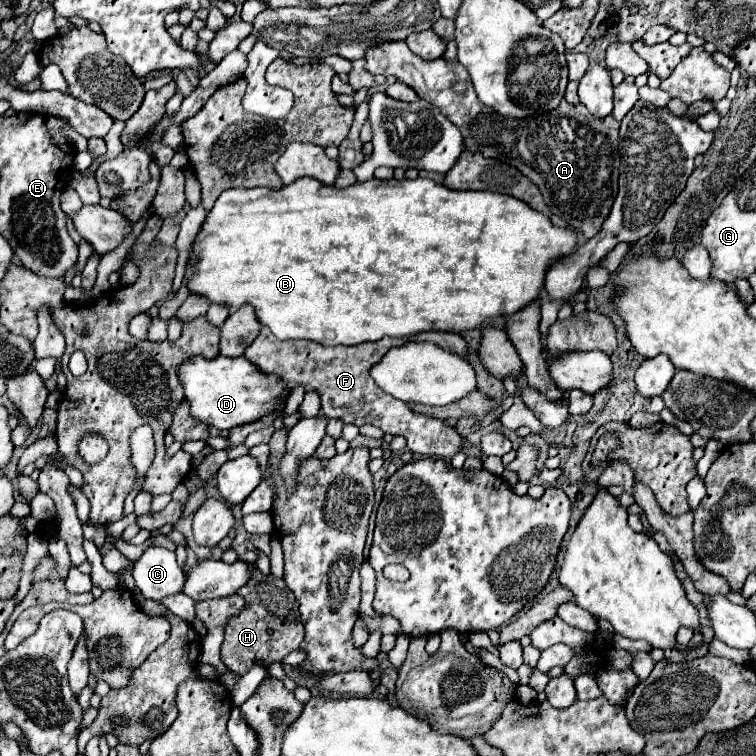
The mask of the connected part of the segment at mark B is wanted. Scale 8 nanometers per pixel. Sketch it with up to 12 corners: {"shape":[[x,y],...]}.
{"shape":[[428,178],[224,190],[190,292],[322,346],[482,328],[576,250]]}

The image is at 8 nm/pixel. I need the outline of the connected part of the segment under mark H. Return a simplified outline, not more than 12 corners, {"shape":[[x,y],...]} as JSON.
{"shape":[[256,570],[222,662],[242,676],[300,648],[296,598]]}

